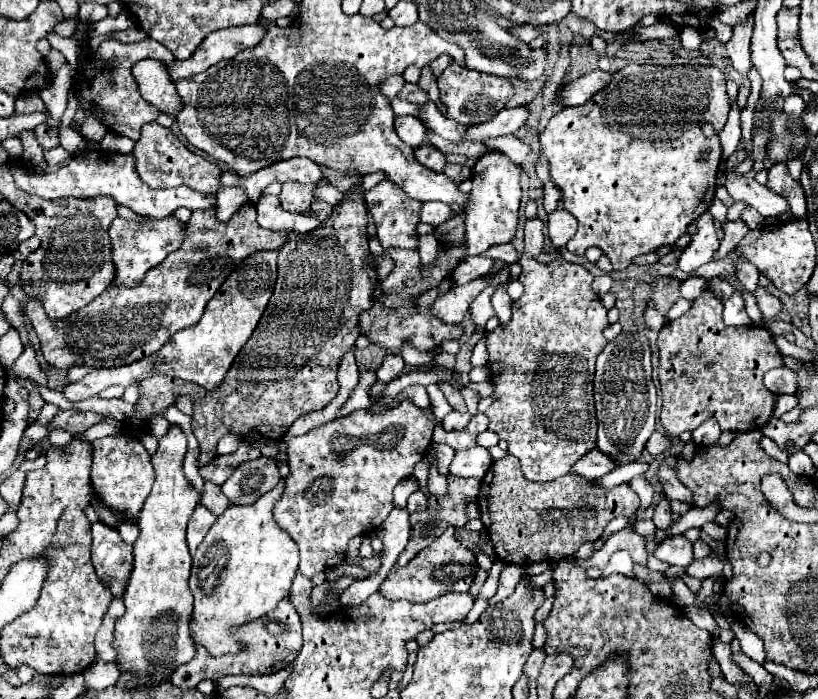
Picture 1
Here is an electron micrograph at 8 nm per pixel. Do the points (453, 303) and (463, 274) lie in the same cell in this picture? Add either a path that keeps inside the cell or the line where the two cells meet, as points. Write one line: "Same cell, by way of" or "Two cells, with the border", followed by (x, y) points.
Two cells, with the border (454, 286), (463, 286), (472, 282), (472, 280), (477, 280), (487, 275), (492, 270), (492, 266), (494, 266), (494, 259)

